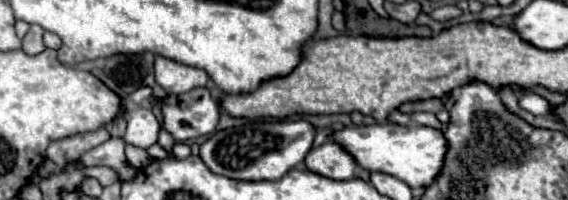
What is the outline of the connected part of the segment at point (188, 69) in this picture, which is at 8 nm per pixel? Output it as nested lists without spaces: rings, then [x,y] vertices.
[[[156,56],[156,82],[168,92],[168,94],[184,94],[192,88],[206,86],[208,74],[200,68],[180,64],[176,60]]]

